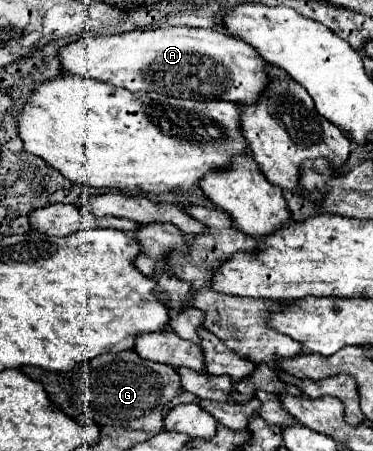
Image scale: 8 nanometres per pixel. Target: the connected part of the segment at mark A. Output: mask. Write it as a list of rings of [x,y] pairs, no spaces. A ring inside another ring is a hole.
[[[161,27],[149,31],[129,31],[121,35],[97,35],[97,37],[81,37],[59,51],[59,59],[65,71],[73,75],[81,75],[85,79],[97,79],[103,83],[111,83],[115,87],[125,87],[129,91],[157,91],[163,95],[197,99],[197,101],[213,101],[225,99],[235,101],[239,105],[255,105],[257,97],[269,87],[271,79],[265,71],[267,61],[251,49],[243,39],[231,37],[227,33],[219,33],[215,29],[193,29],[193,27]]]

